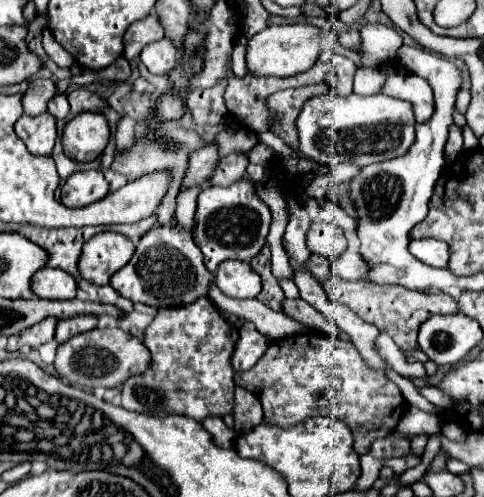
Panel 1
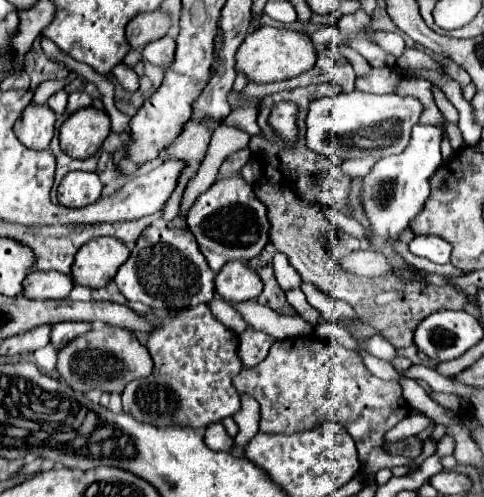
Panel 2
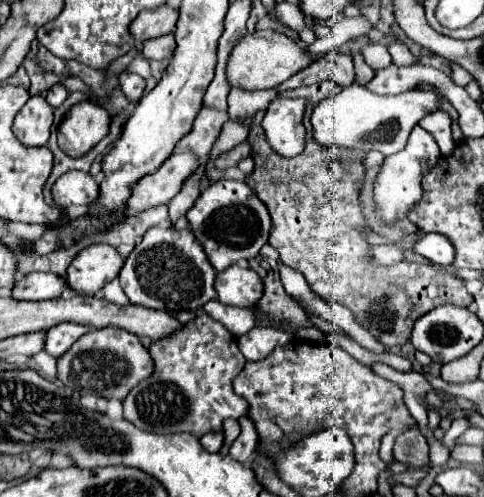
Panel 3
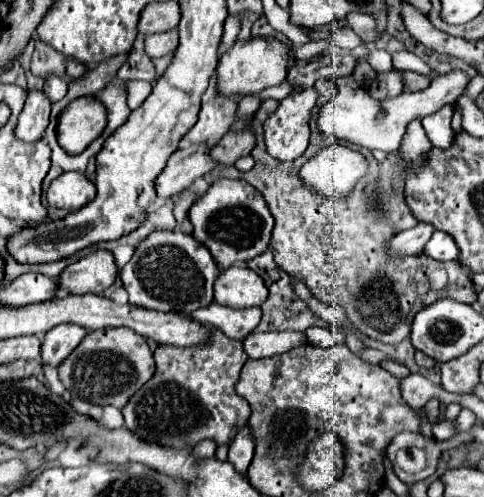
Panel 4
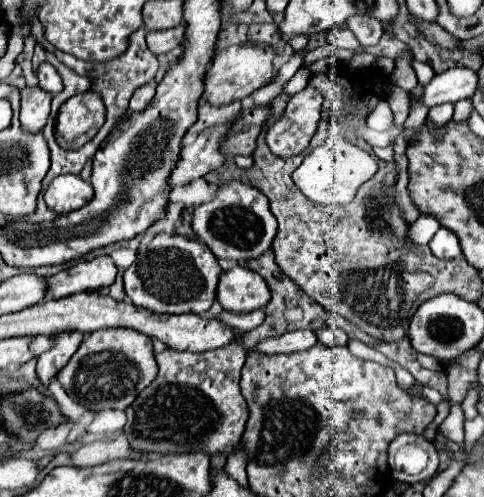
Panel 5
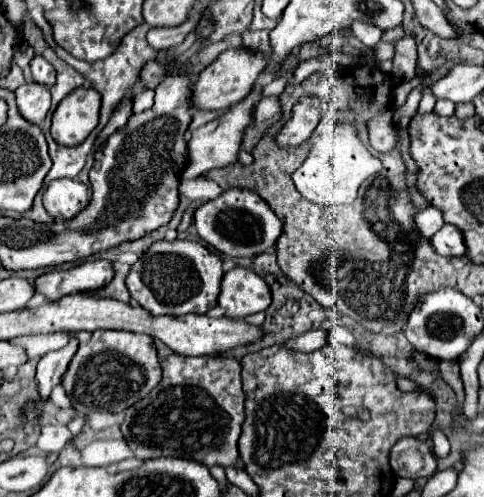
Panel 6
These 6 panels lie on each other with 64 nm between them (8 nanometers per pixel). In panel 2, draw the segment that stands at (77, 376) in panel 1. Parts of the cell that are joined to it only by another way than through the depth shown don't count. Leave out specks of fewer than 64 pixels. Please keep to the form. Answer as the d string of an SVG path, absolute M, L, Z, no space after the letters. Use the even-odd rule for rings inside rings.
M104 326L82 334L62 348L58 352L58 372L60 378L74 390L88 392L98 388L108 394L122 394L128 382L152 374L152 358L132 332L116 326Z

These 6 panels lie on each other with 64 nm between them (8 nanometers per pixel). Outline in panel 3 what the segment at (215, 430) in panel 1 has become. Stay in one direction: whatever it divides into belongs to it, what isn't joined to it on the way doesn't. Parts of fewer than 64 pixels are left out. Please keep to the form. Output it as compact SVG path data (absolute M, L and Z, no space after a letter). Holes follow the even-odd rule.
M206 434L200 438L200 444L206 452L218 452L222 446L222 440L224 440L222 434Z

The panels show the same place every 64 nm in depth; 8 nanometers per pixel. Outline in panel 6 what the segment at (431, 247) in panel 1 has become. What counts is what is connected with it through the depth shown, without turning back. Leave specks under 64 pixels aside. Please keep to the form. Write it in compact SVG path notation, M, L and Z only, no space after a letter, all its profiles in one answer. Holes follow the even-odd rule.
M444 224L444 228L434 234L432 246L442 256L464 256L466 254L464 236L460 236L460 228L456 228L454 224Z

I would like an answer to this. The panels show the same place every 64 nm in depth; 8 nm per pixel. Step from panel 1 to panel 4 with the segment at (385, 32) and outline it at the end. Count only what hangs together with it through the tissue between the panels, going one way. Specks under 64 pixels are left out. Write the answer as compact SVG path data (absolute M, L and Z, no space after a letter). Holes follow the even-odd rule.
M408 50L392 54L392 60L396 62L396 68L400 68L400 70L414 70L414 72L418 72L422 76L430 76L432 74L430 66L424 60L420 60L418 56L414 56L412 52L408 52Z

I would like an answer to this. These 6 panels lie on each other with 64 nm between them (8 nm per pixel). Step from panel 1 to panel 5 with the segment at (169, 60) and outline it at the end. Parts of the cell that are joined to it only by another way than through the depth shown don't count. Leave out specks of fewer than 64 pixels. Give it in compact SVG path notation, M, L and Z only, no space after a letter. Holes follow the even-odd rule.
M180 24L180 26L170 28L170 30L148 32L146 42L154 54L164 54L164 52L170 52L172 48L180 46L184 40L184 34L186 34L186 24Z

